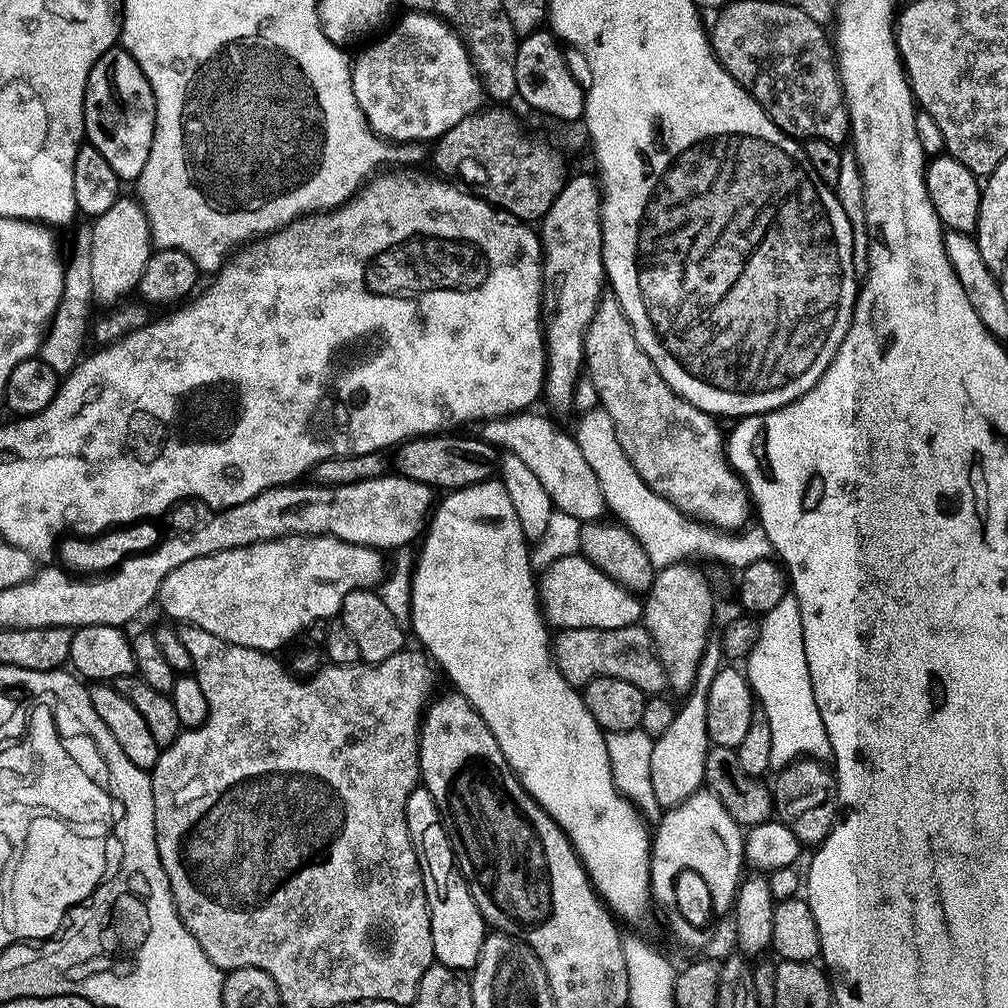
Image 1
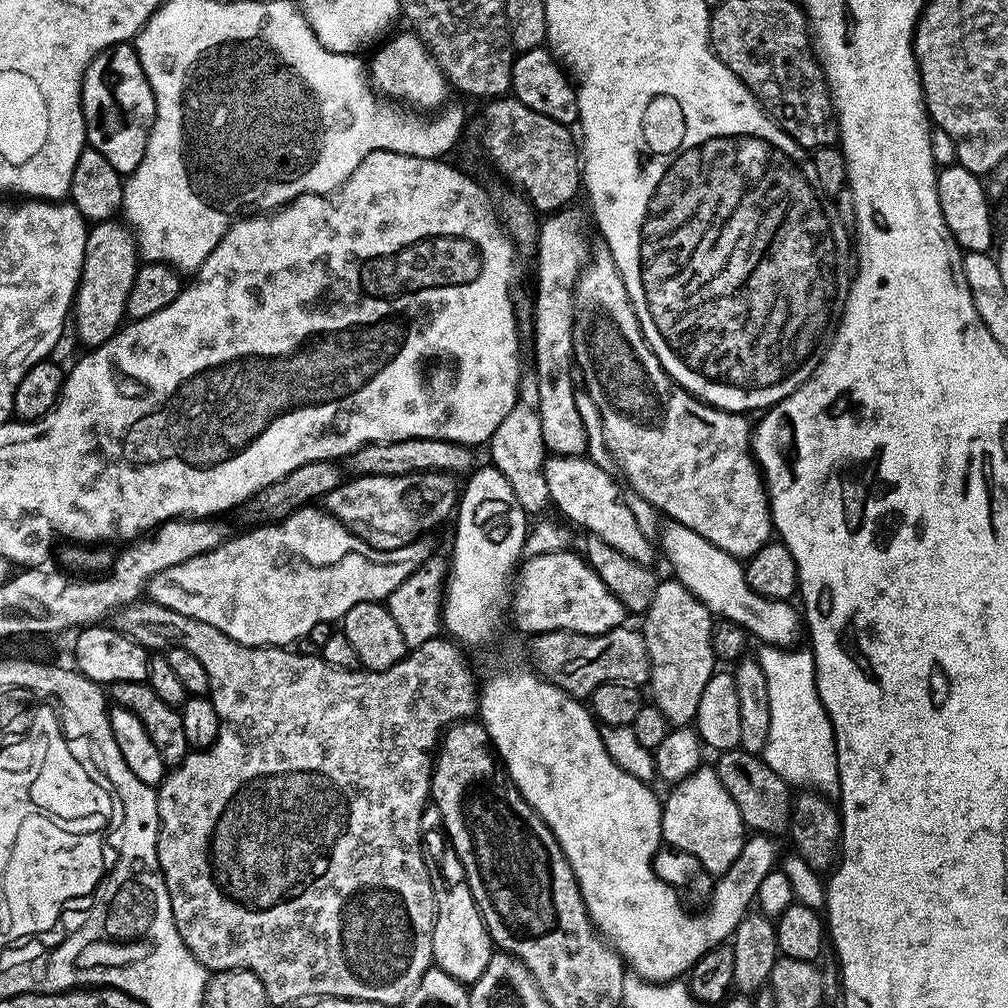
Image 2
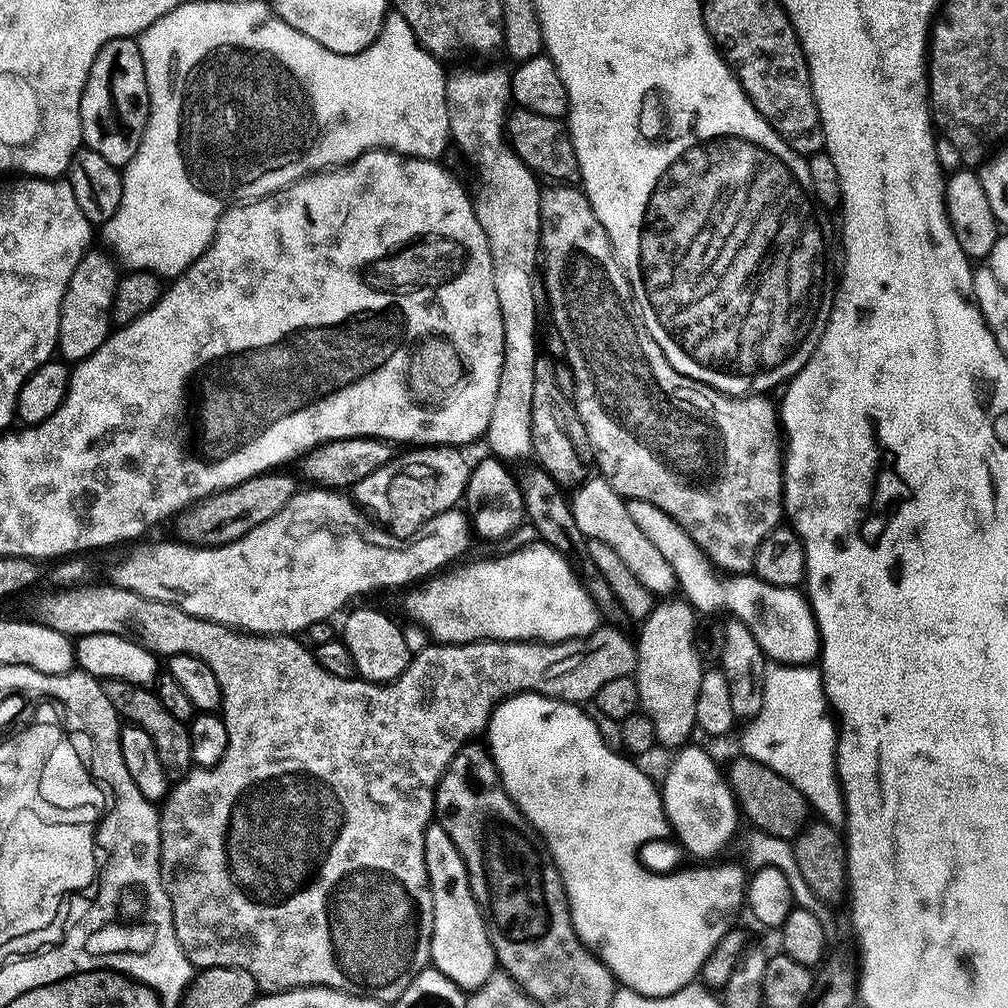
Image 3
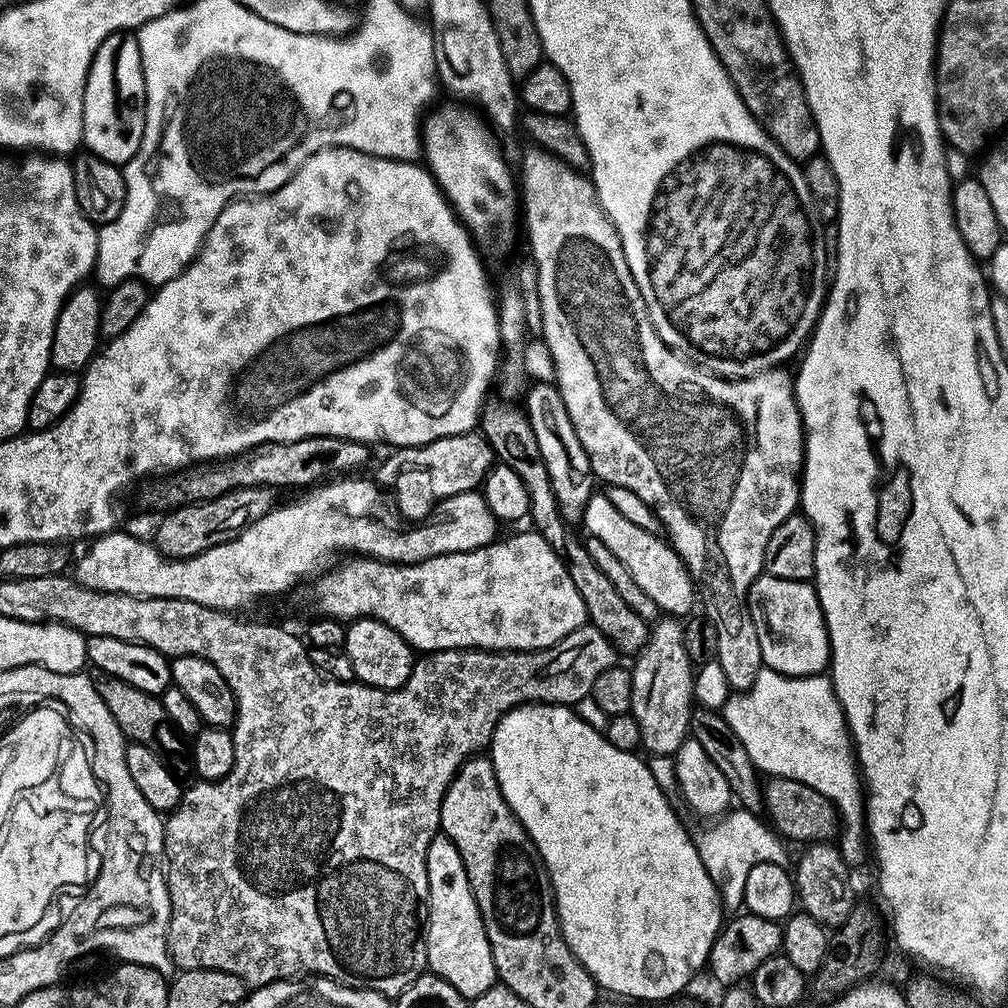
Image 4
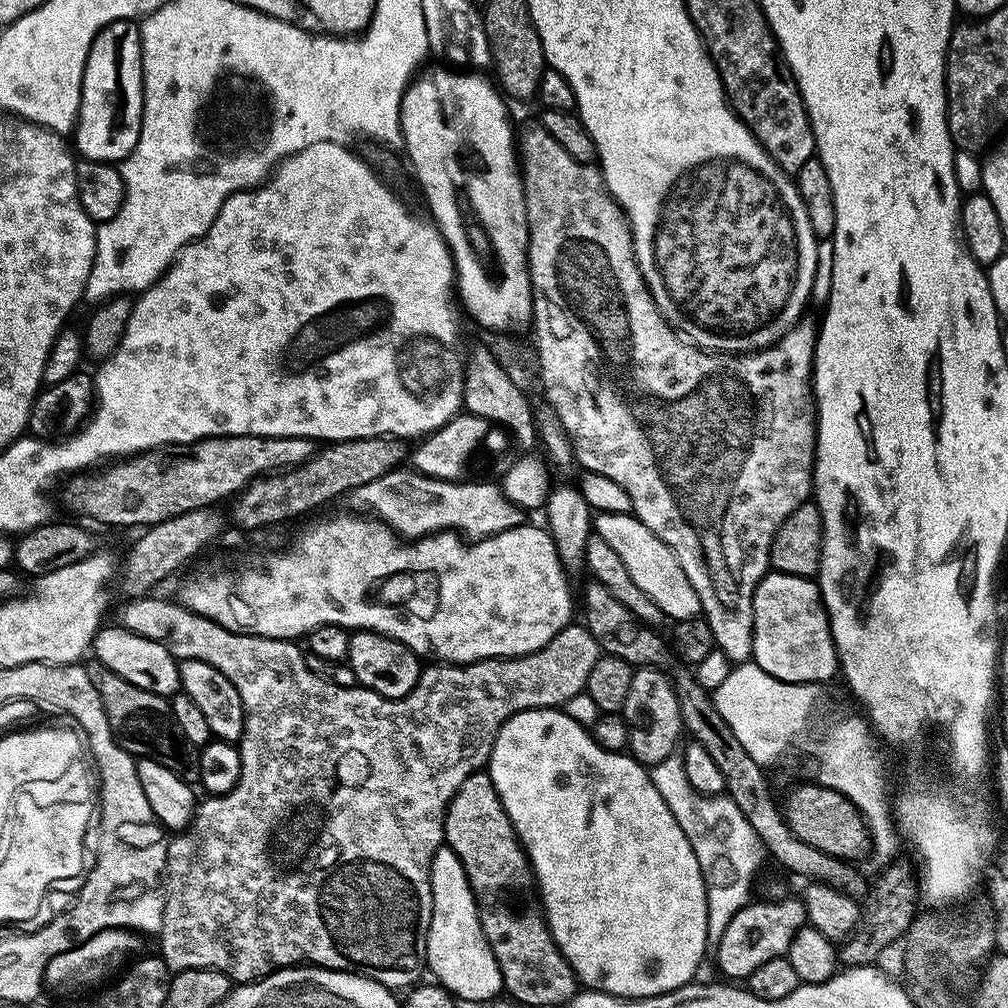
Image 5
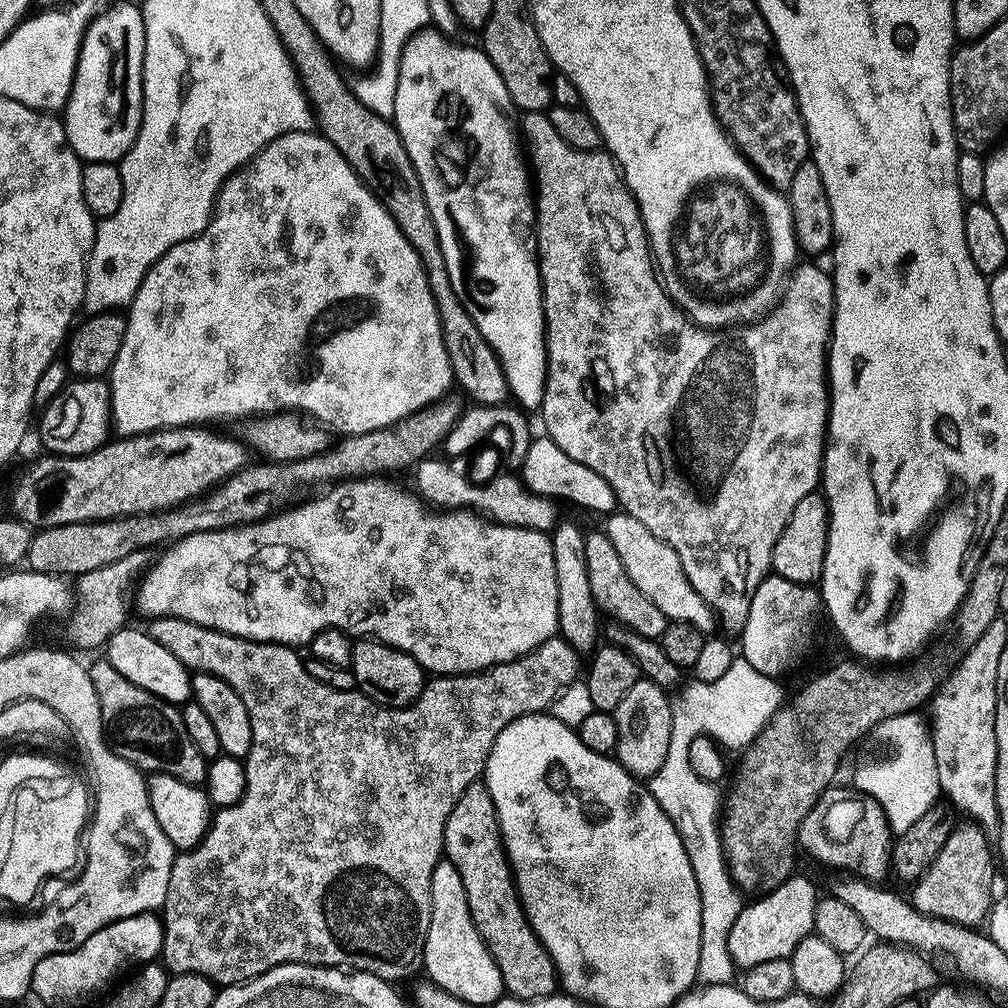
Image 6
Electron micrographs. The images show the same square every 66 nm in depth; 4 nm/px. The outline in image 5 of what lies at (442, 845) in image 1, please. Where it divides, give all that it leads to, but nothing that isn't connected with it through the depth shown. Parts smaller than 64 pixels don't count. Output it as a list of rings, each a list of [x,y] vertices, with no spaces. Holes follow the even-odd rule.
[[[454,854],[445,855],[437,859],[432,865],[432,925],[428,935],[428,962],[426,965],[429,973],[436,975],[435,983],[452,994],[457,1001],[465,1000],[468,1004],[488,1004],[499,996],[505,995],[502,970],[496,961],[494,950],[484,933],[484,927],[480,921],[480,905],[473,892],[468,876],[464,872],[464,866]]]

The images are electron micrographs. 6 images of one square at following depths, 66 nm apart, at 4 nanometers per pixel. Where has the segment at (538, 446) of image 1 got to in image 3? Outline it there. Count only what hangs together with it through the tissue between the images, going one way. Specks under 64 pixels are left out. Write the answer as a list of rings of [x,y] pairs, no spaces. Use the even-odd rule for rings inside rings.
[[[594,476],[586,480],[571,499],[572,513],[578,521],[584,536],[590,540],[604,542],[613,548],[625,564],[635,581],[656,598],[668,598],[677,591],[678,585],[674,570],[662,553],[635,526],[628,514],[627,505],[604,477]]]

